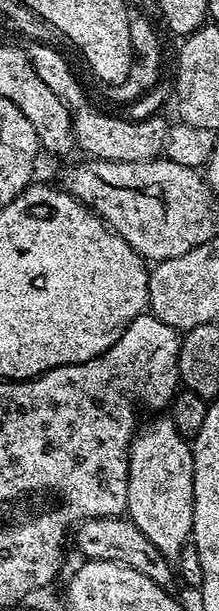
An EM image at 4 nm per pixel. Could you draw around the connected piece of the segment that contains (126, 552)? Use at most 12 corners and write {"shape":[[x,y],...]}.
{"shape":[[127,514],[75,528],[85,560],[121,563],[177,590],[178,571]]}

